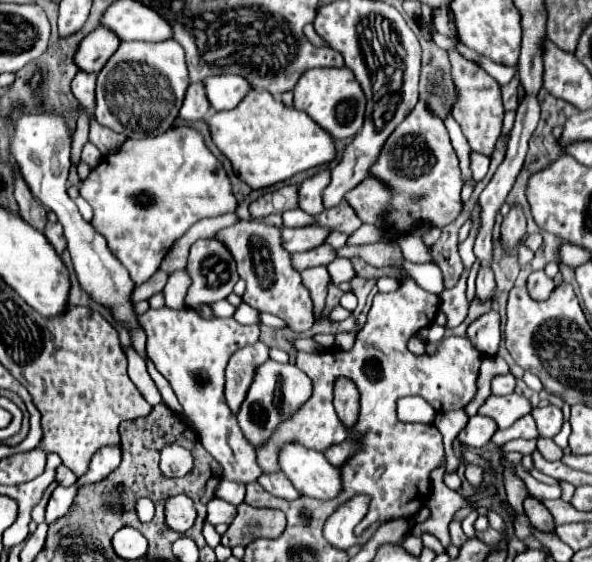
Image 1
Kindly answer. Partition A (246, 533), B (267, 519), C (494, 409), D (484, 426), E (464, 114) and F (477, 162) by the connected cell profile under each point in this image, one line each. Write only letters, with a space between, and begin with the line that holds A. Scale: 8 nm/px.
A B
C
D
E
F

